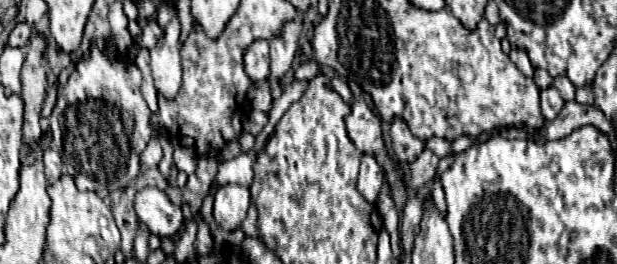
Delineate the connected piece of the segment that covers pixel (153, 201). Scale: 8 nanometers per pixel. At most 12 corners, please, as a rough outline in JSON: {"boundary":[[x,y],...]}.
{"boundary":[[159,188],[137,192],[139,222],[155,236],[173,236],[181,208]]}

